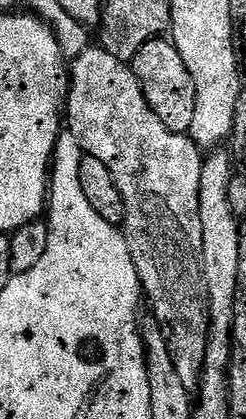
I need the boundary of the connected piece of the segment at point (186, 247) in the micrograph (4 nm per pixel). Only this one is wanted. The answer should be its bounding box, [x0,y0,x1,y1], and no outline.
[65,45,210,389]

